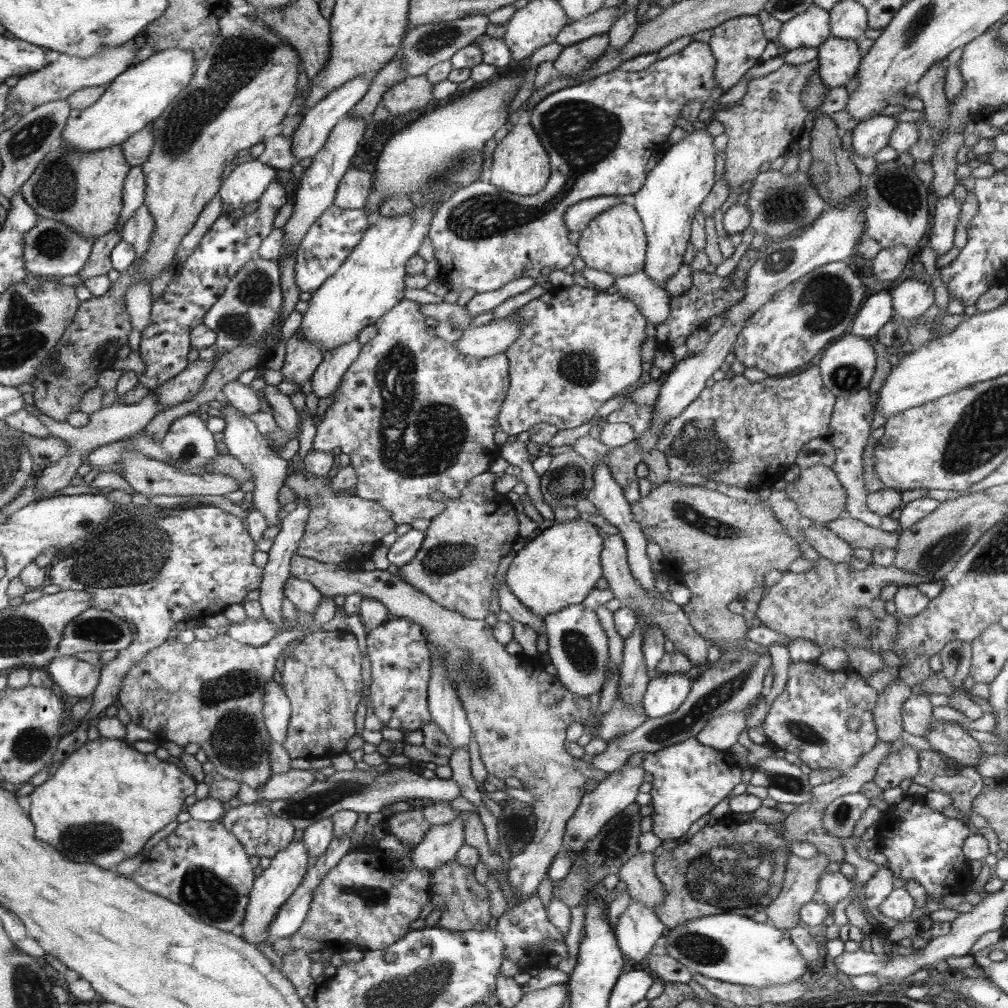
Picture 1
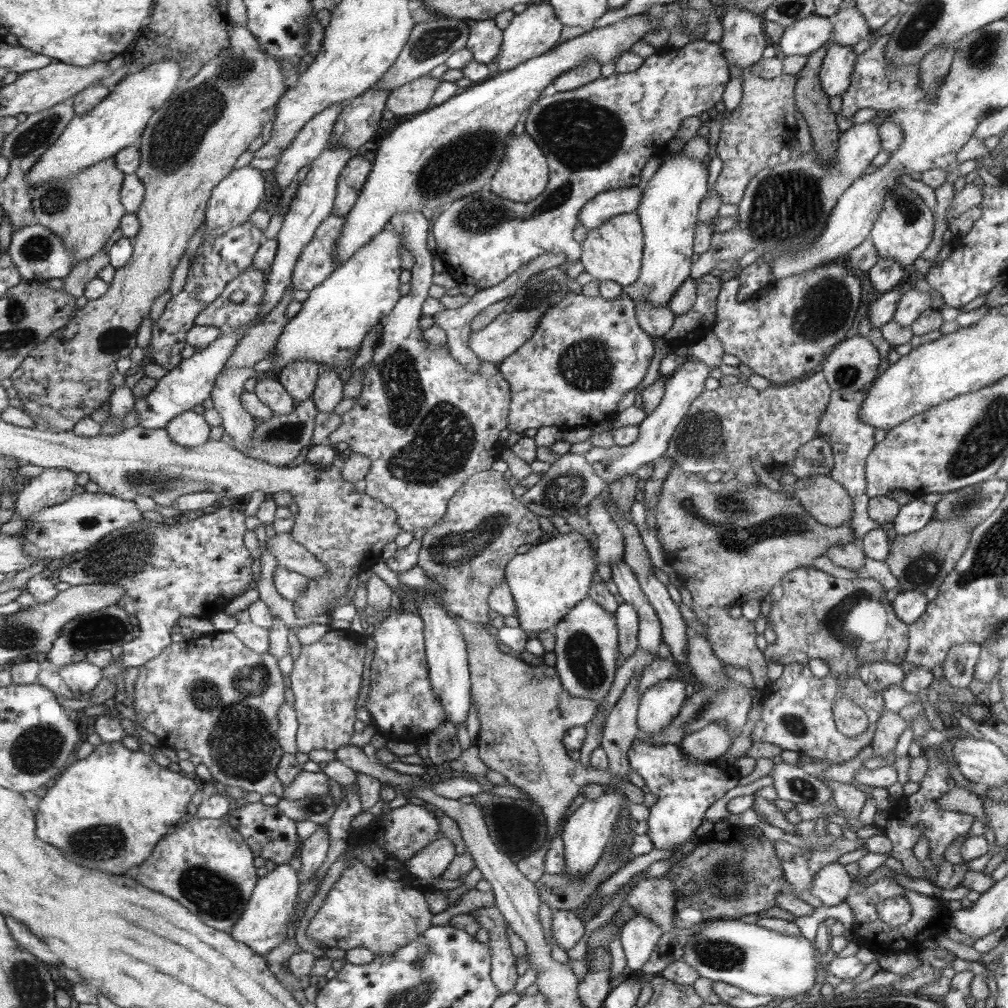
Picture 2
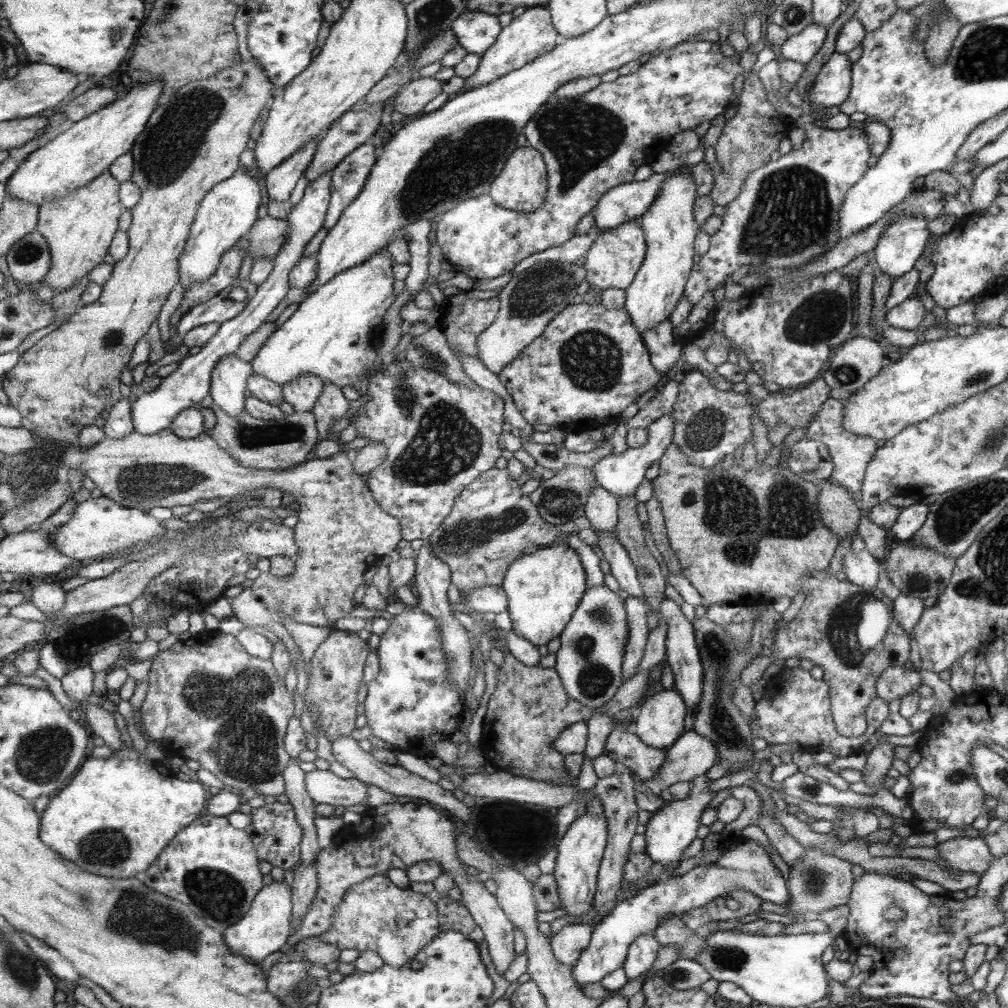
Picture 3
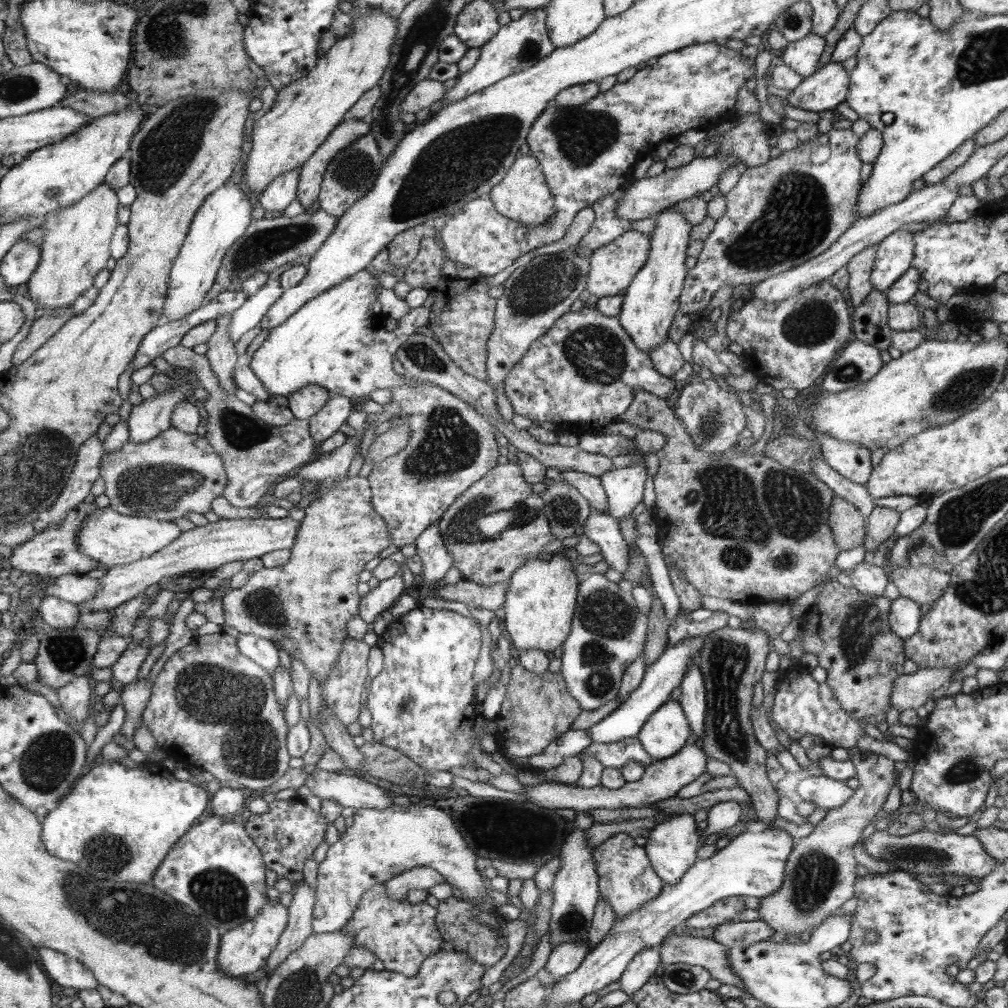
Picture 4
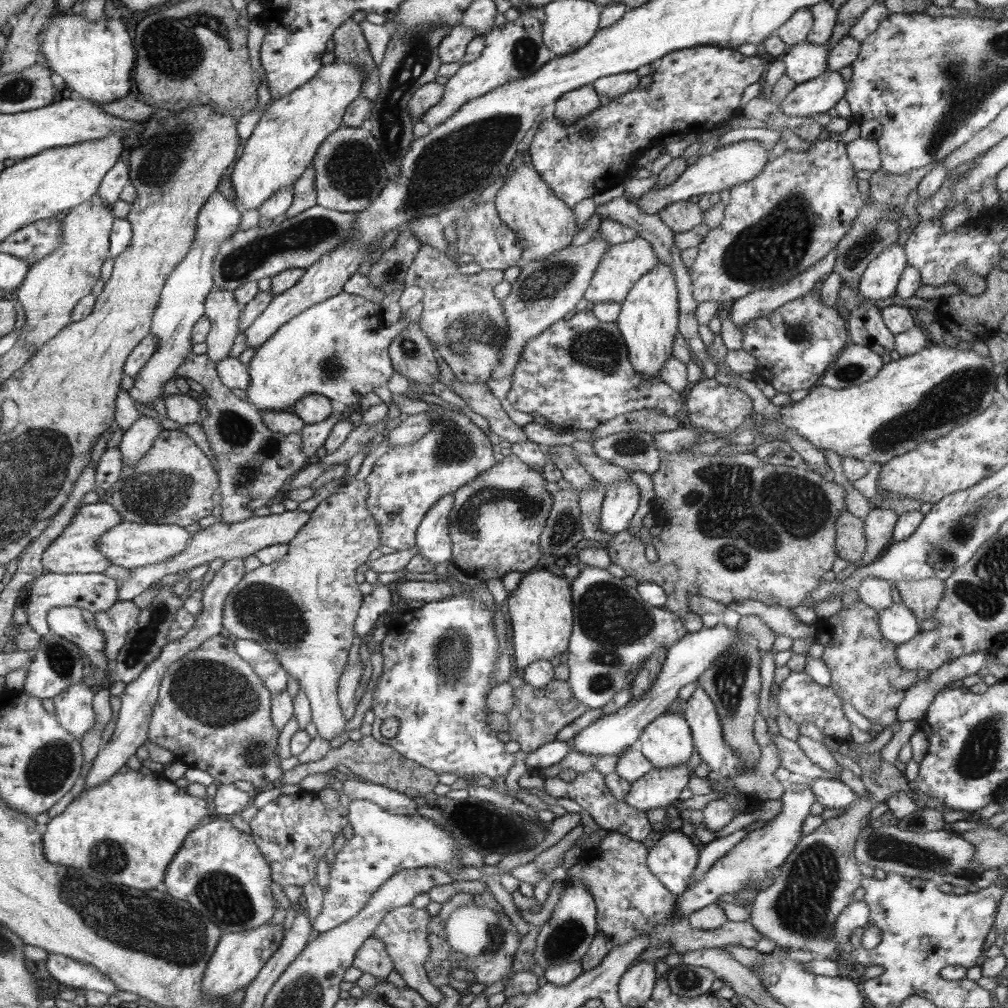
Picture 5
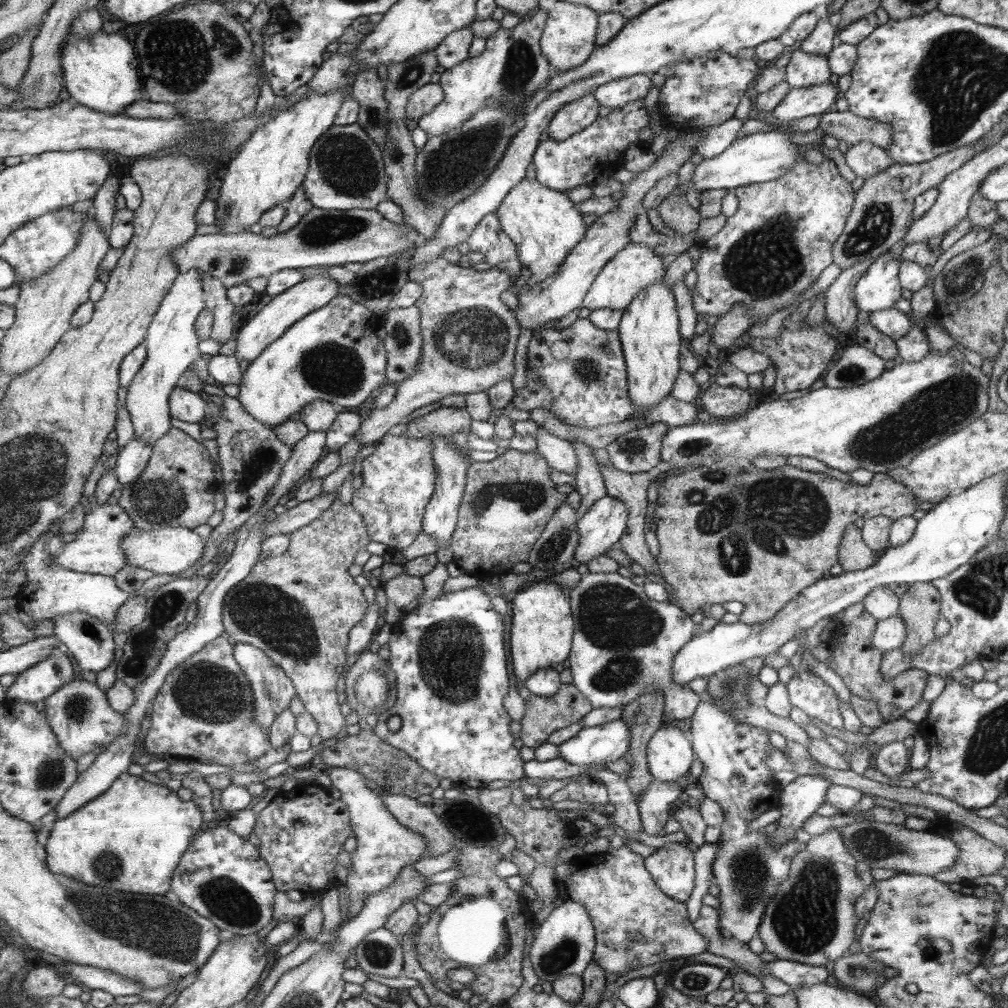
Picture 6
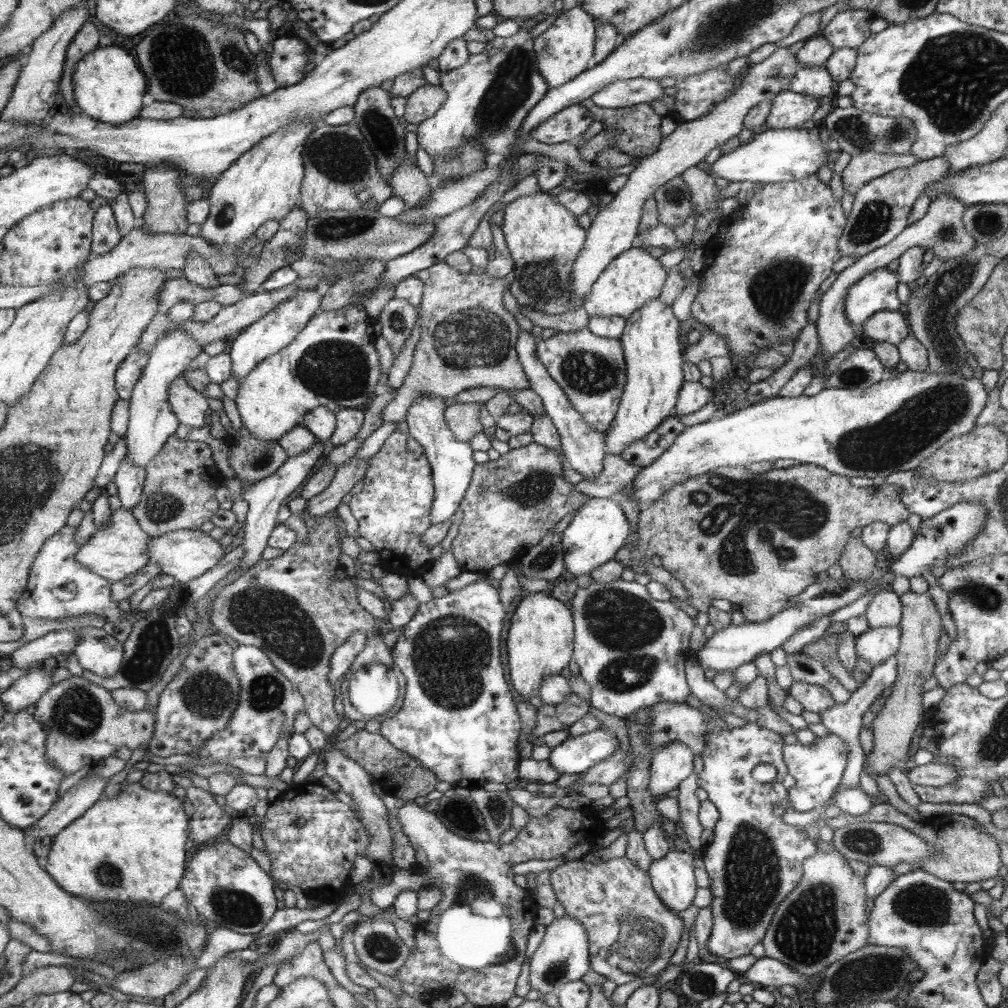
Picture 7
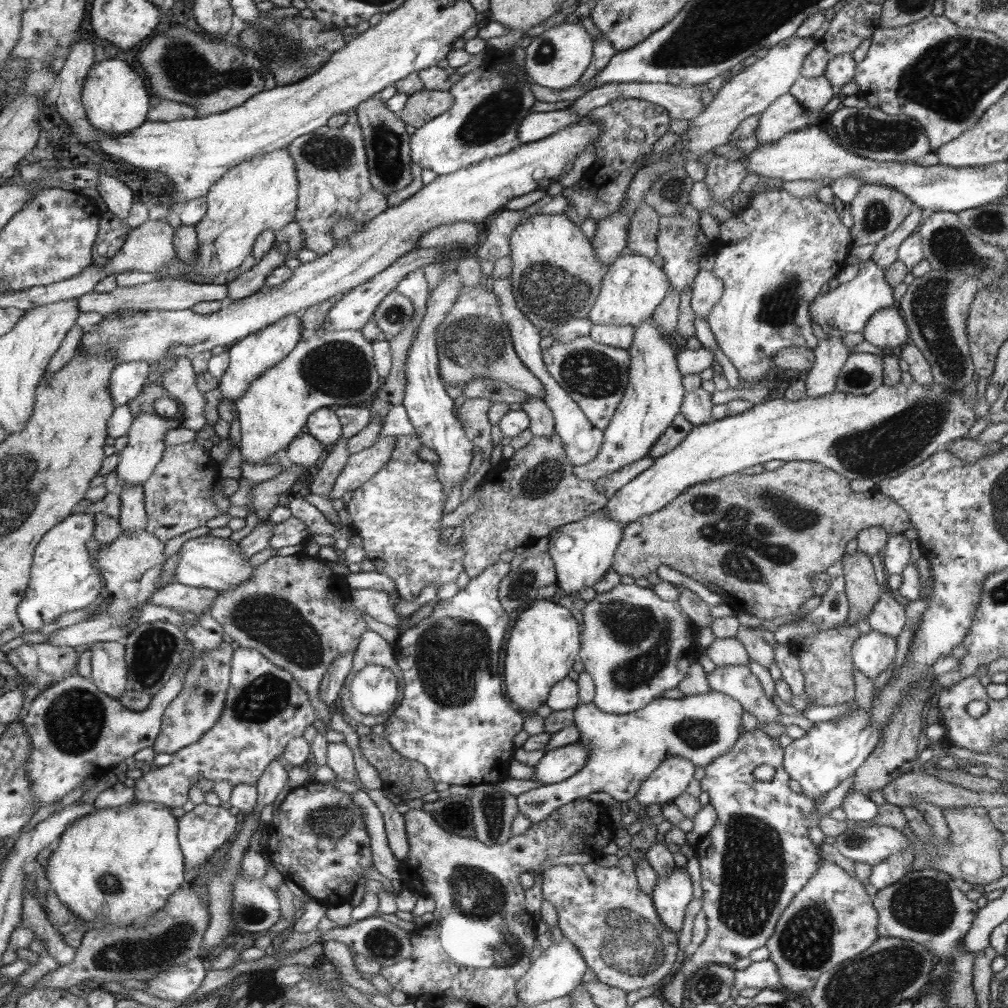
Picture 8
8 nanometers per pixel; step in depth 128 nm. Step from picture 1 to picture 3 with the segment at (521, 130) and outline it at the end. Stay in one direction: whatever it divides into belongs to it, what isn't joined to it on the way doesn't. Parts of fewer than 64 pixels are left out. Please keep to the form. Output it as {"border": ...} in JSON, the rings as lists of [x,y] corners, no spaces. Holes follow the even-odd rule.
{"border":[[[525,146],[518,148],[505,162],[500,176],[492,184],[489,189],[489,196],[494,200],[496,205],[516,213],[535,212],[545,205],[545,197],[547,195],[547,166],[542,158],[542,154]]]}

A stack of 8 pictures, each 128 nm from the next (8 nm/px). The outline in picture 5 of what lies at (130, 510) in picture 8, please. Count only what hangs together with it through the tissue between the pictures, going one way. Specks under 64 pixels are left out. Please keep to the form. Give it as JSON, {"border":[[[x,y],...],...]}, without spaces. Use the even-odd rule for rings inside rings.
{"border":[[[140,416],[123,432],[119,451],[124,464],[136,464],[152,447],[156,437],[164,430],[158,419]]]}

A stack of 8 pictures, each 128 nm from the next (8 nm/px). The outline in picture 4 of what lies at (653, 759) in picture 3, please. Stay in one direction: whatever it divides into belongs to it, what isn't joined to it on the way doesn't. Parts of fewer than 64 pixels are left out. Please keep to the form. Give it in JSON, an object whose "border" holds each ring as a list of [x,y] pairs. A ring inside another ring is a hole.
{"border":[[[637,736],[625,738],[618,742],[590,743],[590,746],[579,754],[582,761],[587,756],[595,758],[608,768],[623,767],[628,761],[639,762],[645,768],[652,764],[652,758],[649,758],[648,751],[641,745],[641,741]]]}

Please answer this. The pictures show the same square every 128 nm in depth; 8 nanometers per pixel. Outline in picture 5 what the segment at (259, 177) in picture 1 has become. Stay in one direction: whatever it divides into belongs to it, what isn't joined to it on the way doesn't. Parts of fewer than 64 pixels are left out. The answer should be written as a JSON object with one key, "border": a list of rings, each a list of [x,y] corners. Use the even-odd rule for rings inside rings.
{"border":[[[221,190],[213,194],[201,213],[197,215],[197,237],[184,260],[170,273],[161,290],[160,304],[157,305],[156,312],[153,314],[152,328],[149,334],[153,334],[157,338],[158,352],[153,354],[143,369],[133,377],[134,384],[127,390],[127,393],[138,404],[153,406],[153,402],[160,396],[165,397],[165,384],[177,376],[177,370],[186,357],[192,353],[193,326],[204,316],[204,302],[216,284],[213,281],[213,258],[221,244],[232,237],[232,234],[238,232],[241,217],[242,212],[237,204],[228,200],[225,192]]]}

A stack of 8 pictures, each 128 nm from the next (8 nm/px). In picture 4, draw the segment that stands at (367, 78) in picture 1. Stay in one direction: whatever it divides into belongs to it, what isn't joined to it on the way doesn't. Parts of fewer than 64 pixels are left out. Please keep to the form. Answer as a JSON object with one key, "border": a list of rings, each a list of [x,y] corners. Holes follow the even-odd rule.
{"border":[[[300,166],[275,178],[261,194],[259,205],[268,212],[283,212],[297,198]]]}

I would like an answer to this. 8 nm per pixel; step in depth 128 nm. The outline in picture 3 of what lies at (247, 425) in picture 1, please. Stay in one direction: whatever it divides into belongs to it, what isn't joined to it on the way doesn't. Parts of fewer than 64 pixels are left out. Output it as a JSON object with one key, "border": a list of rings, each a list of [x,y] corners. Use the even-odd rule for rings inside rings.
{"border":[[[236,354],[222,357],[211,374],[210,396],[213,405],[225,410],[230,416],[237,417],[245,410],[244,395],[247,378],[253,374],[251,362],[239,359]]]}

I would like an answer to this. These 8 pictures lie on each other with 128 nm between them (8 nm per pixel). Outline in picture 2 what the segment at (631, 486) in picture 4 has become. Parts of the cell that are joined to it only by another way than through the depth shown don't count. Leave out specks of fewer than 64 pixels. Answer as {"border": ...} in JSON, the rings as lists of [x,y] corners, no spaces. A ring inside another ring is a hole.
{"border":[[[688,359],[674,374],[664,378],[665,393],[660,404],[650,415],[639,424],[639,437],[634,444],[627,447],[616,446],[609,448],[593,446],[584,454],[585,459],[594,467],[595,473],[607,483],[616,482],[619,478],[636,474],[637,470],[644,465],[650,465],[662,460],[668,452],[673,434],[681,420],[689,413],[690,405],[701,396],[704,390],[704,381],[713,366],[706,362]]]}

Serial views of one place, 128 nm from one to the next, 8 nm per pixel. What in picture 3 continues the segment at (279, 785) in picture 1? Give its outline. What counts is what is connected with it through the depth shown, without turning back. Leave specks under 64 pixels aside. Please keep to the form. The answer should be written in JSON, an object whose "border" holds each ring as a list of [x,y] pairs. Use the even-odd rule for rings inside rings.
{"border":[[[315,769],[305,773],[305,787],[316,804],[370,806],[366,799],[366,786],[357,778],[344,779],[329,770]]]}

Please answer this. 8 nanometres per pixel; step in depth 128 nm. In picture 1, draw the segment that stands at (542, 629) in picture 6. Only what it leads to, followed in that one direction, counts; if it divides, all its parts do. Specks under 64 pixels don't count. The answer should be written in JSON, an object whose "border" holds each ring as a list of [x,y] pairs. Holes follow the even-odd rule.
{"border":[[[586,515],[576,520],[546,523],[505,566],[502,573],[509,590],[542,618],[586,601],[602,578],[600,550],[604,550],[605,543],[598,532],[600,529],[592,526]]]}

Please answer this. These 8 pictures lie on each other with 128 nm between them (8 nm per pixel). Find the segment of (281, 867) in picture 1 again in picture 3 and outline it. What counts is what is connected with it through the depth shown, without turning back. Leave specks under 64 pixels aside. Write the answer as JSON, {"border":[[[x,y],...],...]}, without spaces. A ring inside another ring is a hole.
{"border":[[[274,880],[254,897],[252,908],[248,913],[236,925],[224,930],[224,939],[233,954],[240,954],[243,958],[249,958],[249,960],[261,964],[269,954],[286,949],[289,937],[292,936],[292,918],[292,887],[289,887],[285,881],[279,883]]]}

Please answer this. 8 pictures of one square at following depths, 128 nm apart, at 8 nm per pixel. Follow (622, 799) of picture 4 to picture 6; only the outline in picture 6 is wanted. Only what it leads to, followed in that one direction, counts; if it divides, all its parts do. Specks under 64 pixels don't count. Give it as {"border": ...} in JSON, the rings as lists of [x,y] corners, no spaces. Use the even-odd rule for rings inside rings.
{"border":[[[655,779],[647,789],[636,796],[641,816],[642,831],[648,836],[659,836],[668,824],[670,804],[678,804],[678,796],[684,790],[683,786],[674,781],[656,782]]]}

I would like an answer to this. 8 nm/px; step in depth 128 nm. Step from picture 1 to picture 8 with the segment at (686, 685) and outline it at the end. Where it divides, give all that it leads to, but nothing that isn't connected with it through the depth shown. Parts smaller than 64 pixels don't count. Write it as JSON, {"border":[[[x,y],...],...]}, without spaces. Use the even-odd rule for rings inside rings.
{"border":[[[681,756],[669,757],[644,781],[636,800],[641,805],[666,805],[680,797],[694,780],[694,763]]]}

